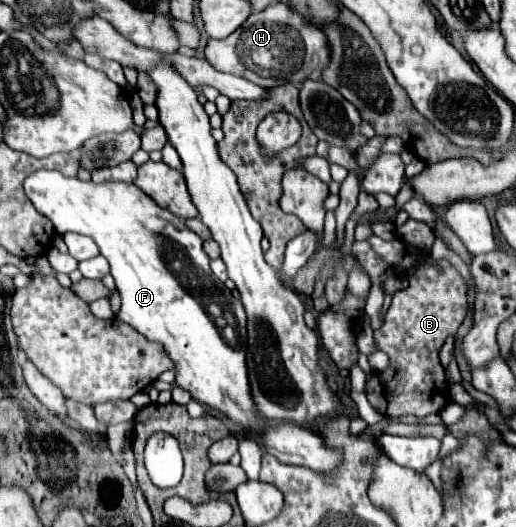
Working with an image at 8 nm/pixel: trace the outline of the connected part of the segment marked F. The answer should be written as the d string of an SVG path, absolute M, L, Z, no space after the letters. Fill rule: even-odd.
M39 169L23 181L23 189L27 199L33 201L35 209L53 223L59 235L73 231L95 239L101 255L111 265L111 275L123 301L115 317L137 329L147 339L157 341L165 347L177 369L175 385L187 389L195 401L211 405L217 411L225 413L241 429L257 431L259 415L249 393L249 379L245 367L245 311L241 301L237 301L231 291L213 275L209 267L209 257L201 247L201 237L189 231L181 217L157 207L157 203L153 203L153 199L149 199L133 183L95 183L83 181L79 177L67 177L55 169Z

